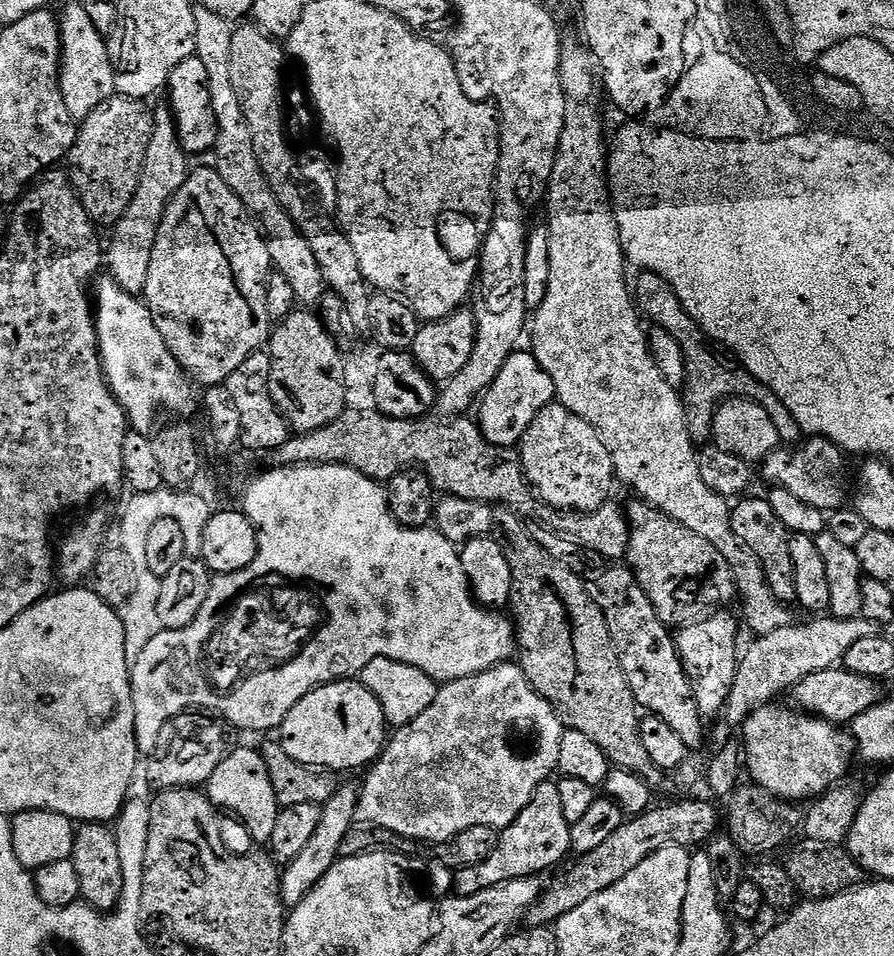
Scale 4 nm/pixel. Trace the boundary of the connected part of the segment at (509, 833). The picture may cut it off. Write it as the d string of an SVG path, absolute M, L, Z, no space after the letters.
M546 782L538 786L534 798L500 832L498 846L494 846L494 854L486 858L486 862L475 864L469 868L459 869L454 876L454 892L458 896L478 894L482 890L490 890L490 886L502 886L502 882L510 882L514 878L540 876L547 868L552 868L564 855L572 852L572 825L566 822L566 814L562 814L562 797L558 794L558 783Z

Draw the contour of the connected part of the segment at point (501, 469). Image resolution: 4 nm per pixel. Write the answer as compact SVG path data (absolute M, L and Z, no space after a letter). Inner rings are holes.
M345 407L344 413L334 422L322 426L313 432L293 435L288 441L277 448L274 453L275 463L280 466L291 466L305 462L317 464L345 464L351 468L357 468L362 474L366 474L371 480L387 482L405 472L408 468L418 466L419 471L424 472L437 493L457 496L458 498L477 500L478 503L491 506L503 506L512 509L522 518L529 521L544 524L554 534L562 534L570 542L578 542L590 552L595 552L597 557L608 559L608 562L620 562L628 554L628 534L630 525L625 509L620 508L615 502L604 504L593 512L561 512L558 508L550 507L546 501L526 483L525 473L520 463L520 453L516 448L503 448L486 442L486 438L480 432L479 423L470 418L421 418L418 420L403 420L402 418L390 418L386 414L368 408Z

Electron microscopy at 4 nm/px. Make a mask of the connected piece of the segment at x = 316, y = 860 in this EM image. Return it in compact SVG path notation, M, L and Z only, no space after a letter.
M348 782L341 783L338 794L334 794L334 798L330 798L330 802L326 802L322 806L322 822L318 822L318 830L314 830L310 843L302 849L302 854L298 854L298 858L287 861L286 867L283 869L280 878L280 897L284 899L285 905L300 904L302 898L306 898L306 894L310 894L310 890L314 890L314 886L323 878L326 870L330 870L330 866L334 866L337 860L341 859L339 846L346 832L356 824L357 810L357 785L354 786Z

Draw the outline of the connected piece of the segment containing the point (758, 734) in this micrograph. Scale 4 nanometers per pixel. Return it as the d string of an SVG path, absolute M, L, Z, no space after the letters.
M780 702L765 704L763 708L757 708L742 725L744 738L742 737L742 752L746 757L746 772L753 781L765 788L770 794L789 802L811 801L822 793L841 783L852 764L852 755L857 755L856 742L852 738L851 731L832 724L829 720L822 720L795 707L783 708Z

